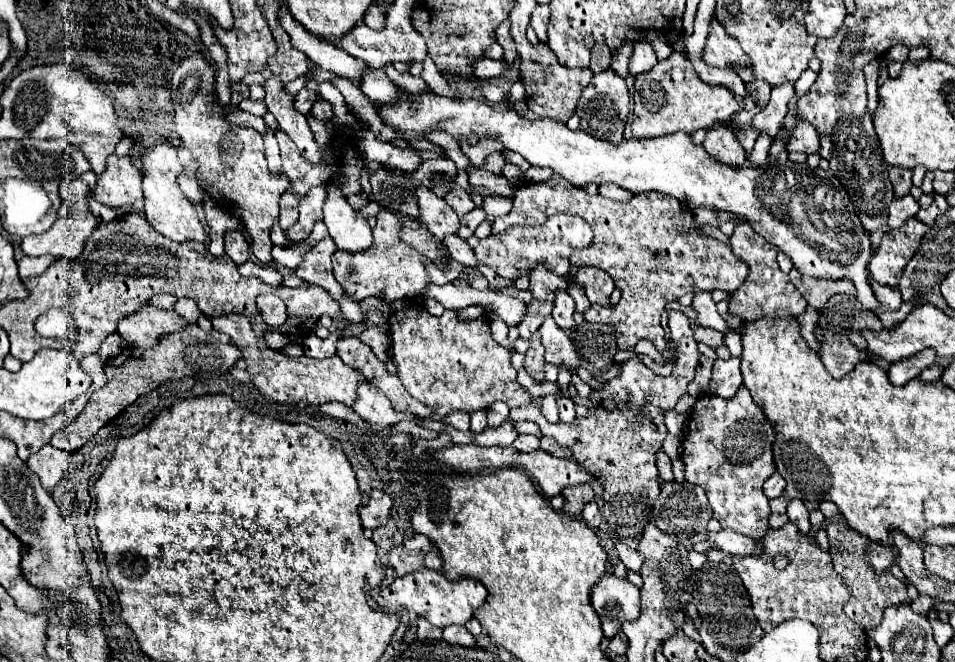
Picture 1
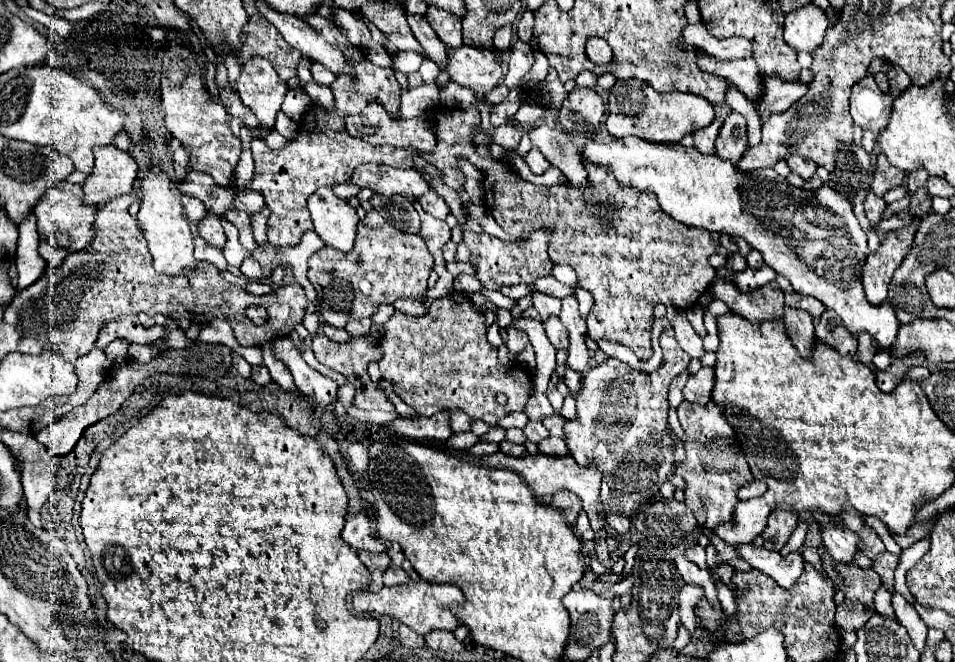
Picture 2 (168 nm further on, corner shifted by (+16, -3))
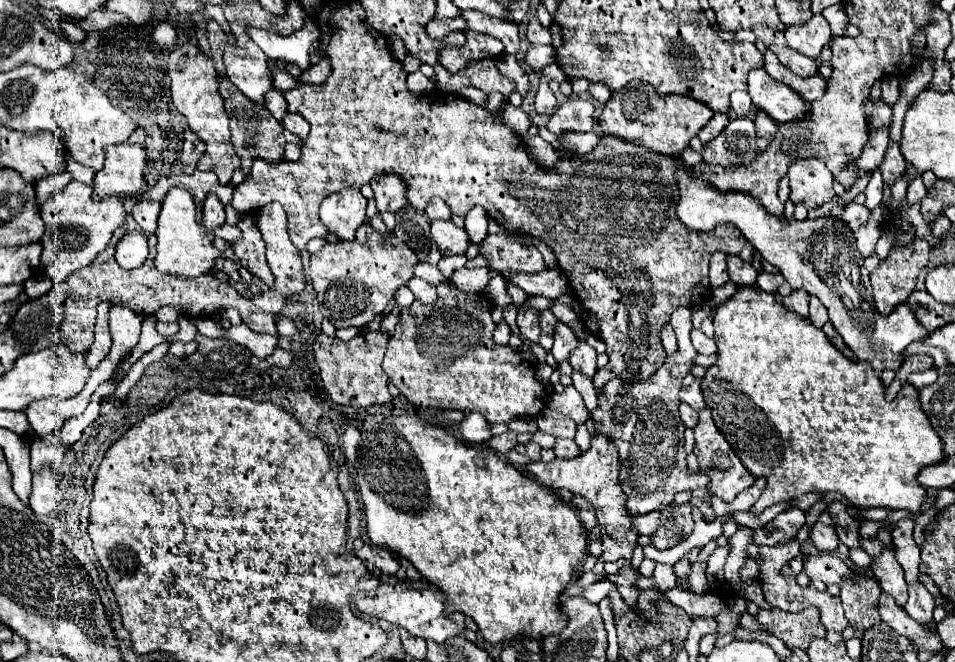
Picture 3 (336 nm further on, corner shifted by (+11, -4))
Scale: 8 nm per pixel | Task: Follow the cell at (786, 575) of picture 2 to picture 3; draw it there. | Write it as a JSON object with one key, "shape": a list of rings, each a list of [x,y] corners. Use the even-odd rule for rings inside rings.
{"shape":[[[817,554],[803,558],[803,572],[809,580],[821,580],[825,584],[837,584],[845,572],[851,572],[845,562],[833,554]]]}

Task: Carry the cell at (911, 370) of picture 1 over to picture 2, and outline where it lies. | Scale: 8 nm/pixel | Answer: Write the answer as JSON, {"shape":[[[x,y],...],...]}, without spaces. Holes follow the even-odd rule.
{"shape":[[[894,363],[890,369],[886,371],[876,371],[876,381],[878,381],[878,387],[880,391],[884,393],[890,393],[902,379],[904,379],[904,373],[906,373],[906,365],[902,363]]]}

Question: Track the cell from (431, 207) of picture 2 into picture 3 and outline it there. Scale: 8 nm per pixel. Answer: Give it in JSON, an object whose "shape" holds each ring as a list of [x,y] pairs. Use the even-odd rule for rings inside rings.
{"shape":[[[433,198],[431,202],[429,202],[429,206],[425,208],[425,214],[431,218],[431,220],[449,220],[451,218],[451,210],[449,210],[449,206],[441,200],[441,198]]]}

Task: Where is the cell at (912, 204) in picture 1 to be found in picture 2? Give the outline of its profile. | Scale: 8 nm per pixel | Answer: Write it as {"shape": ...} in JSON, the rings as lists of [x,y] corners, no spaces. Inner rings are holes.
{"shape":[[[868,191],[866,199],[864,199],[864,215],[866,215],[866,219],[868,219],[872,225],[880,223],[884,209],[886,209],[884,199],[880,199],[880,197],[876,197],[872,191]]]}

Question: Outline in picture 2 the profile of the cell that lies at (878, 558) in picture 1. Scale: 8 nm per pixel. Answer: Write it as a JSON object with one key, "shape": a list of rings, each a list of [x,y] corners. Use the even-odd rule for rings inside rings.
{"shape":[[[834,523],[834,525],[824,525],[820,535],[824,549],[834,557],[834,561],[840,563],[852,561],[852,555],[858,551],[858,539],[854,531],[848,531],[846,527],[842,527],[842,523]]]}

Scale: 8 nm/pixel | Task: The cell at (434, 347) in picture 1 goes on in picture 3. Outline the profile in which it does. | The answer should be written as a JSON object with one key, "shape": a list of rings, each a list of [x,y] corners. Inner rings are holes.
{"shape":[[[451,282],[441,284],[441,286],[437,288],[437,296],[439,296],[439,298],[437,298],[435,304],[425,306],[425,304],[421,304],[421,302],[415,300],[409,308],[401,310],[399,322],[397,322],[397,326],[395,326],[393,336],[389,338],[387,354],[385,354],[385,358],[383,358],[383,372],[387,374],[389,382],[393,382],[393,384],[399,388],[399,392],[401,392],[411,404],[415,404],[415,406],[421,406],[421,408],[437,408],[437,410],[479,412],[479,414],[485,416],[485,420],[487,420],[489,424],[493,424],[493,422],[509,422],[511,418],[517,418],[517,416],[537,416],[537,414],[541,414],[543,408],[545,408],[545,404],[547,404],[547,390],[545,390],[545,386],[535,378],[535,368],[533,368],[525,358],[521,358],[511,346],[497,346],[497,344],[493,344],[493,336],[491,336],[491,334],[493,334],[493,330],[495,330],[495,322],[491,320],[491,302],[489,302],[483,294],[465,294],[465,292],[461,292],[459,288],[455,288]],[[429,318],[431,318],[431,330],[427,332],[425,324],[429,322]],[[543,394],[545,394],[545,402],[543,402]]]}

